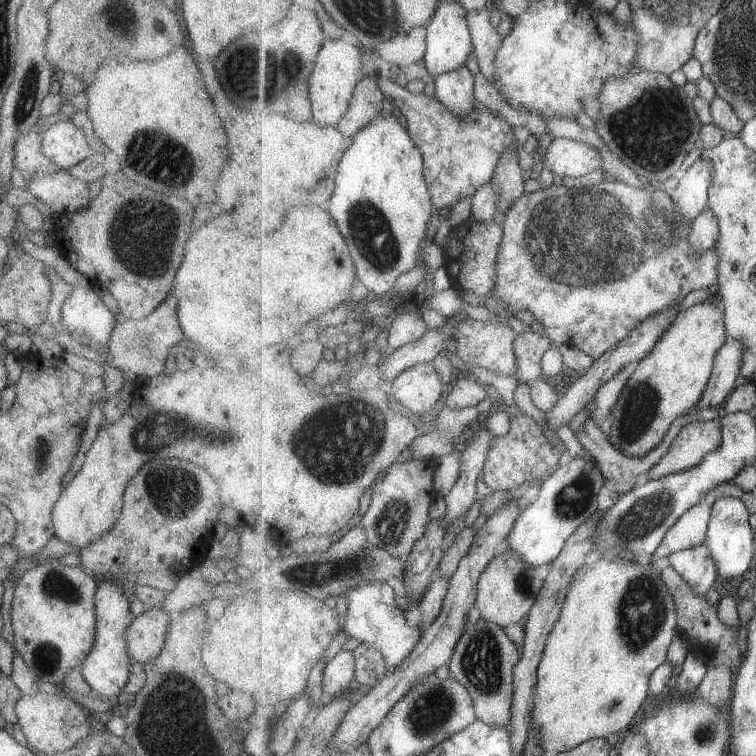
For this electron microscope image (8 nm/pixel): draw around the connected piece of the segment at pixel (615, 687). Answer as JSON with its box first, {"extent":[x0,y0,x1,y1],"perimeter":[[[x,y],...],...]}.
{"extent":[532,556,680,752],"perimeter":[[[618,556],[593,559],[588,564],[581,567],[574,576],[566,594],[566,601],[559,620],[553,627],[549,635],[546,649],[538,668],[538,685],[535,699],[535,708],[532,715],[534,718],[533,731],[541,735],[540,743],[544,750],[557,749],[558,752],[573,750],[576,746],[583,744],[591,739],[604,738],[611,734],[618,733],[623,736],[634,728],[633,720],[639,716],[637,712],[643,708],[643,702],[650,702],[649,699],[649,680],[651,674],[667,660],[669,646],[675,638],[675,634],[680,633],[678,604],[670,586],[665,582],[663,570],[653,564],[652,557],[640,558],[638,560],[622,559]]]}

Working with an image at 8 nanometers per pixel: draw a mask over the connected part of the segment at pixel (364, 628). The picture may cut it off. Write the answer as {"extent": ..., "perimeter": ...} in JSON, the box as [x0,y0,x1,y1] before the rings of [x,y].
{"extent":[343,583,424,673],"perimeter":[[[387,583],[361,585],[348,590],[345,596],[347,605],[343,631],[361,643],[369,643],[379,649],[385,656],[390,673],[395,671],[423,638],[424,630],[410,624],[406,611],[397,606],[395,592]]]}

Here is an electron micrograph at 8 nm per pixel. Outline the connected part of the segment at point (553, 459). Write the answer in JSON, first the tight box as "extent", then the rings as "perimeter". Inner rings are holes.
{"extent":[483,414,564,492],"perimeter":[[[517,414],[517,416],[511,417],[509,432],[504,436],[496,437],[494,440],[484,468],[483,480],[493,491],[505,492],[519,488],[527,481],[533,481],[536,484],[539,476],[547,472],[547,468],[553,464],[563,464],[564,461],[559,458],[561,447],[564,446],[560,441],[556,448],[551,446],[551,442],[543,434],[541,426],[535,422],[535,418],[525,414]]]}

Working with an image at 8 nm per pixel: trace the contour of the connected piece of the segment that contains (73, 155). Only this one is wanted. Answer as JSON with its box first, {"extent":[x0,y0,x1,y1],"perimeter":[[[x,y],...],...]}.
{"extent":[40,118,93,170],"perimeter":[[[65,118],[50,125],[42,133],[40,147],[42,153],[61,170],[67,170],[93,152],[82,130]]]}

